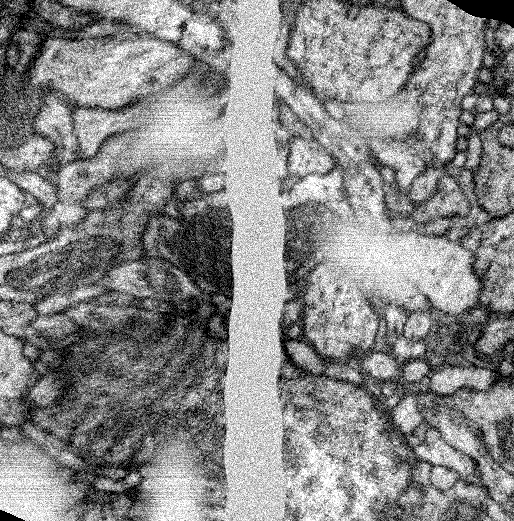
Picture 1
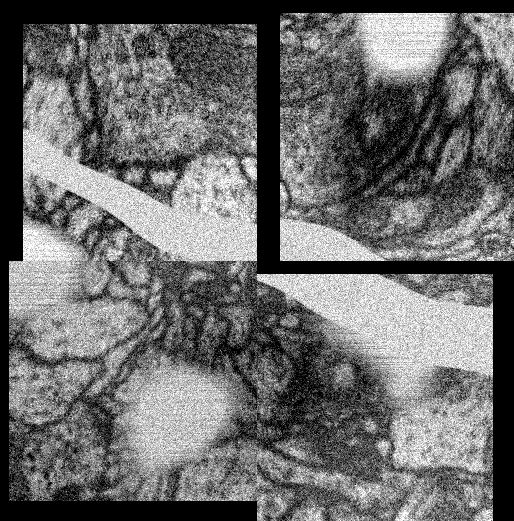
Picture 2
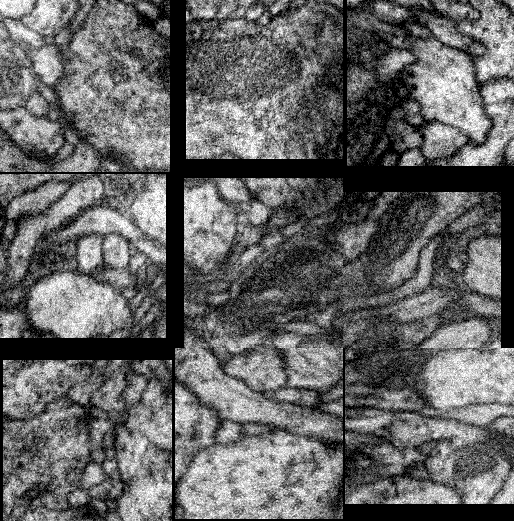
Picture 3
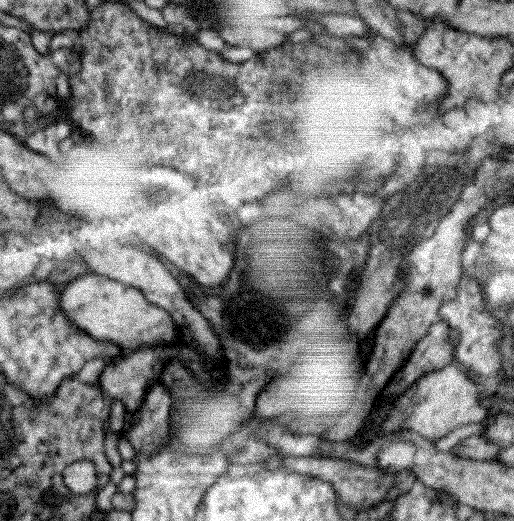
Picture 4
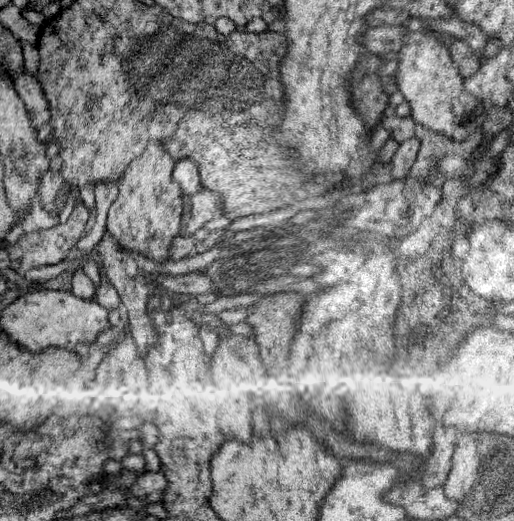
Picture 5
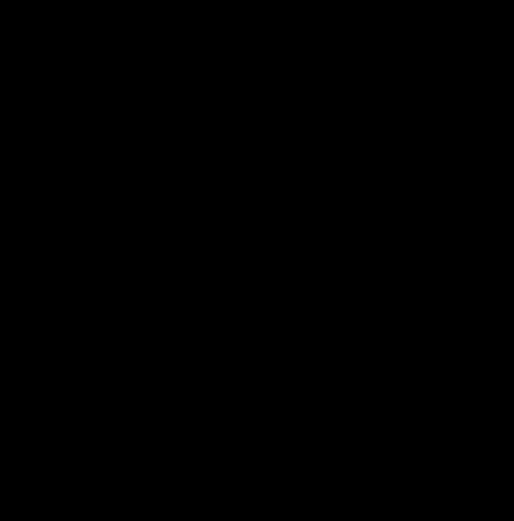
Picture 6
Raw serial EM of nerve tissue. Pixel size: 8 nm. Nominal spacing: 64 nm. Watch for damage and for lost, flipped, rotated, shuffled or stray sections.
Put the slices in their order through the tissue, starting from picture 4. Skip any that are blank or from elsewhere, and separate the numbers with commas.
4, 1, 3, 2, 5

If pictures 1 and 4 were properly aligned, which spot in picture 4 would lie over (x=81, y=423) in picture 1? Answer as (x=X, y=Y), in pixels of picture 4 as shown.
(x=322, y=71)

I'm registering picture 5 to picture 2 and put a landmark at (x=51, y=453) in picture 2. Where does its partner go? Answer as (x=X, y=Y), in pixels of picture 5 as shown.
(x=34, y=458)

